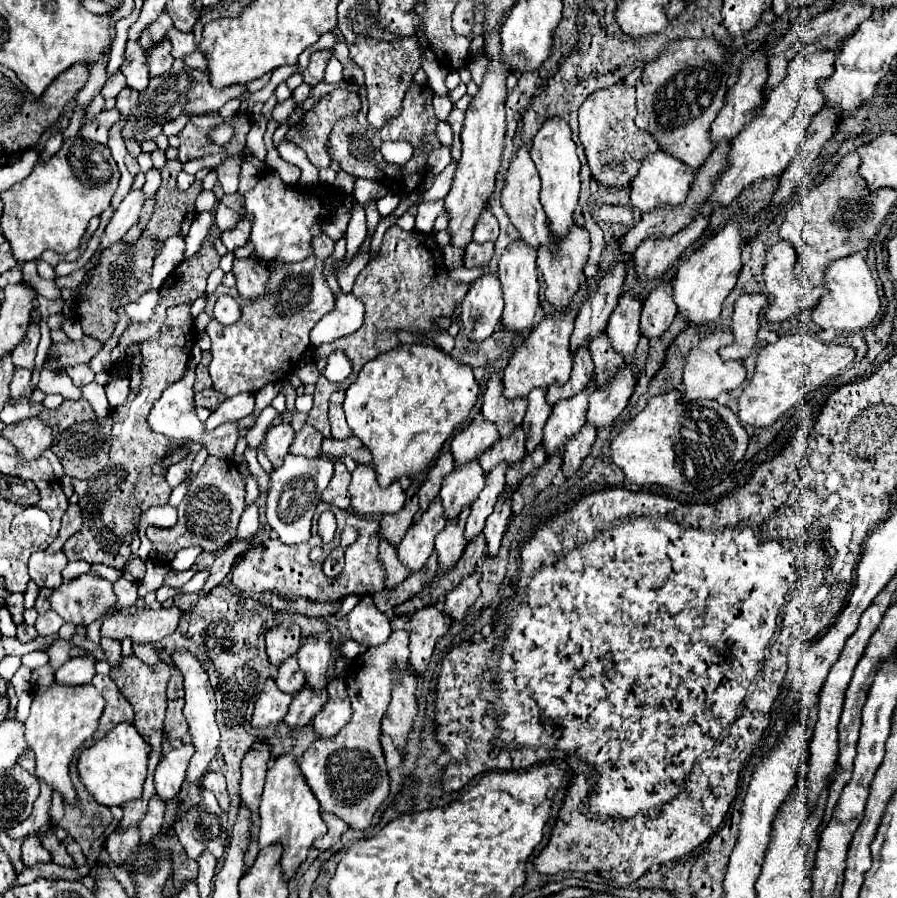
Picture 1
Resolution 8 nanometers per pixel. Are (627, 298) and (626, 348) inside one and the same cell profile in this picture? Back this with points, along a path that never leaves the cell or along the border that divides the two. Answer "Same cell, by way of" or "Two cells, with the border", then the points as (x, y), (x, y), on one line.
Same cell, by way of (630, 336)

